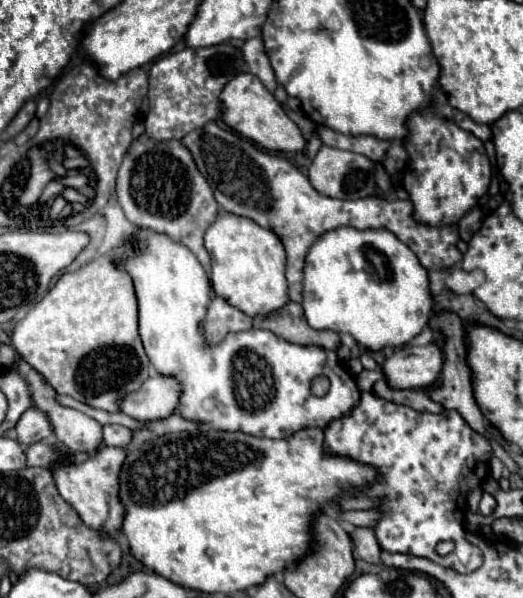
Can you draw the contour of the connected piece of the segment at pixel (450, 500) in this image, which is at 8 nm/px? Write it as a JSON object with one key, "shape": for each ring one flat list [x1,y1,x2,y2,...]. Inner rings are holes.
{"shape":[[363,392,361,402,353,408,351,416,339,418,325,428,325,450,331,454,353,458,361,464,375,466,379,470,377,482,355,494,383,498,383,504,379,506,383,518,375,526,375,536,383,550,423,556,461,574,469,574,483,564,481,550,465,540,465,512,469,492,481,486,489,474,489,458,493,456,493,452,489,440,473,432,455,410,445,410,443,414,417,412,409,406,381,400,373,392],[445,540,455,542,455,550,447,556,439,556,435,552,435,546]]}

